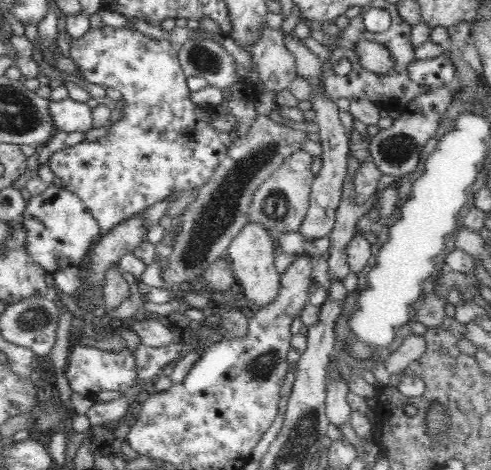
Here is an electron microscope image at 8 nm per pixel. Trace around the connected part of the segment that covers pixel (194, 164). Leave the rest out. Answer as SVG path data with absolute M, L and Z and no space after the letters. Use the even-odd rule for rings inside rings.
M104 25L90 28L82 37L73 40L69 53L87 81L103 88L118 89L123 97L124 104L121 106L125 114L109 128L106 137L66 147L53 153L48 160L54 175L62 179L63 187L84 202L102 230L110 231L154 203L172 199L178 191L198 192L208 183L233 142L230 133L222 133L212 126L211 110L215 106L203 107L190 99L190 89L186 84L188 76L181 68L176 46L167 40L143 35L134 27L126 29Z

